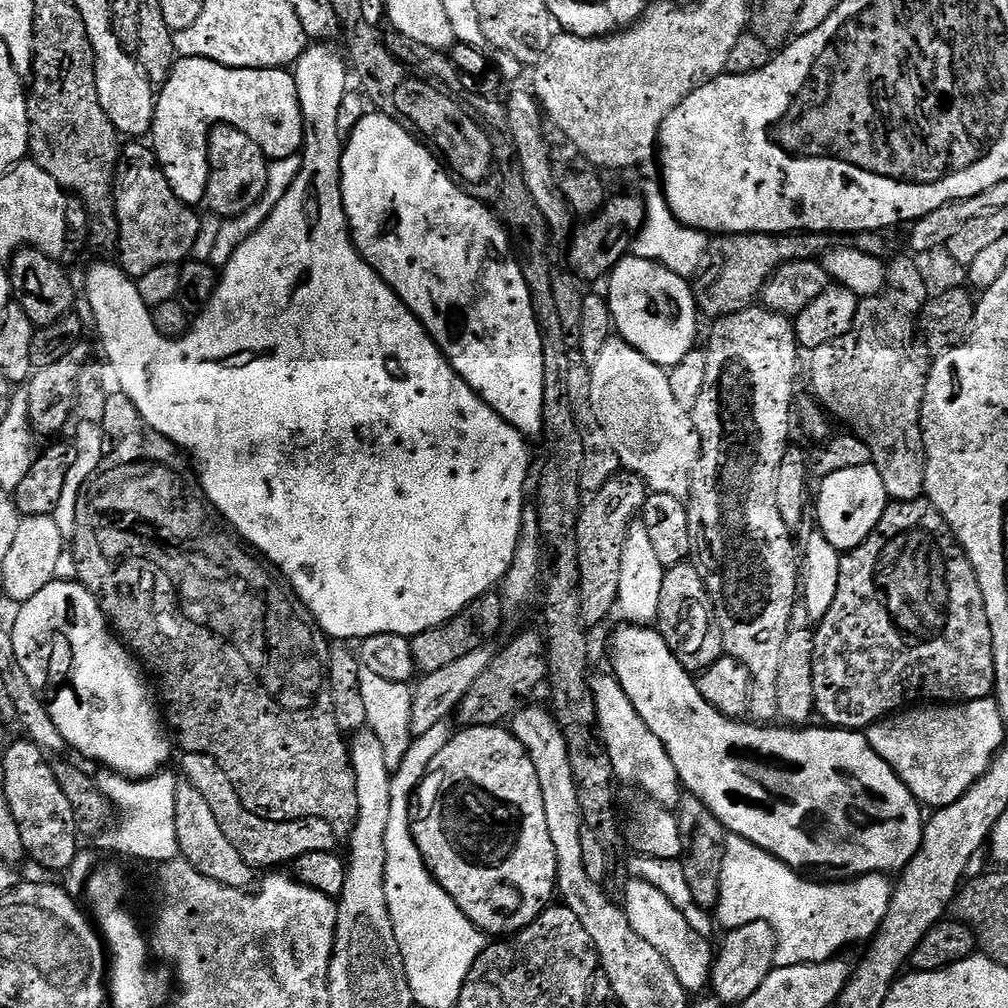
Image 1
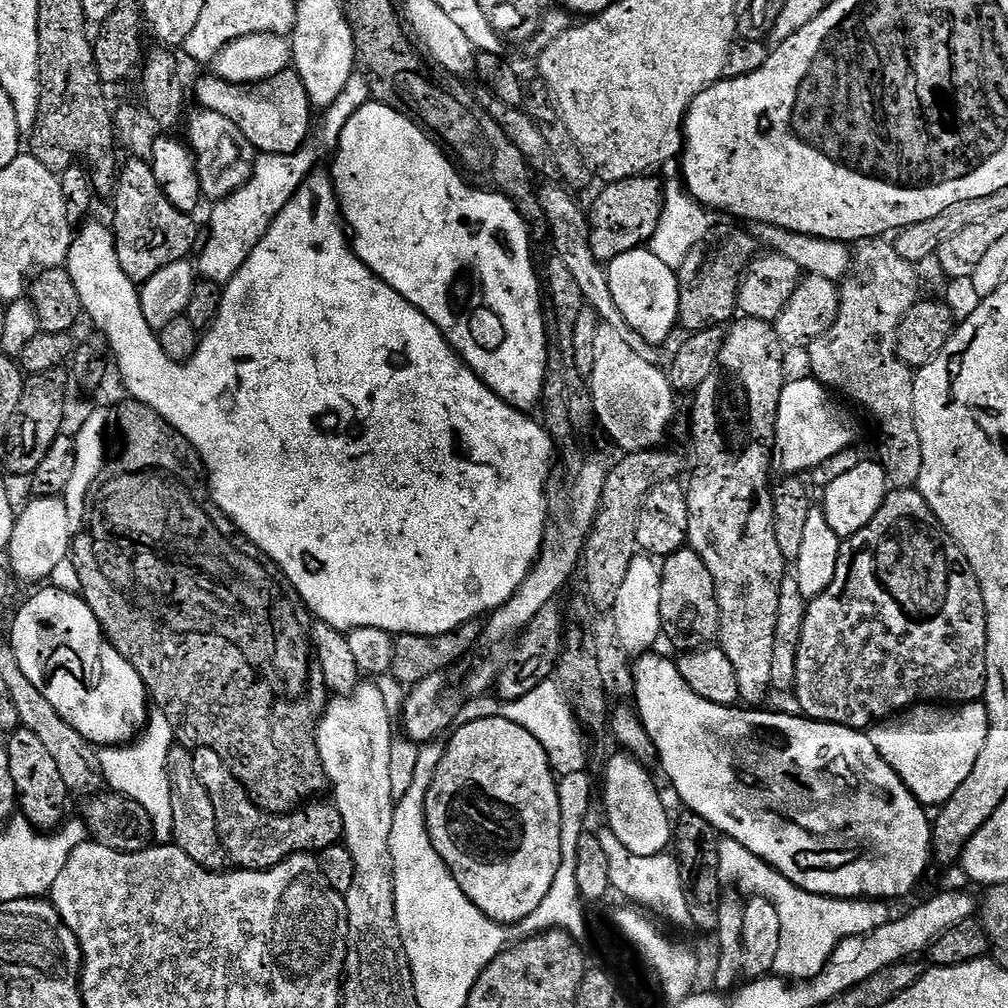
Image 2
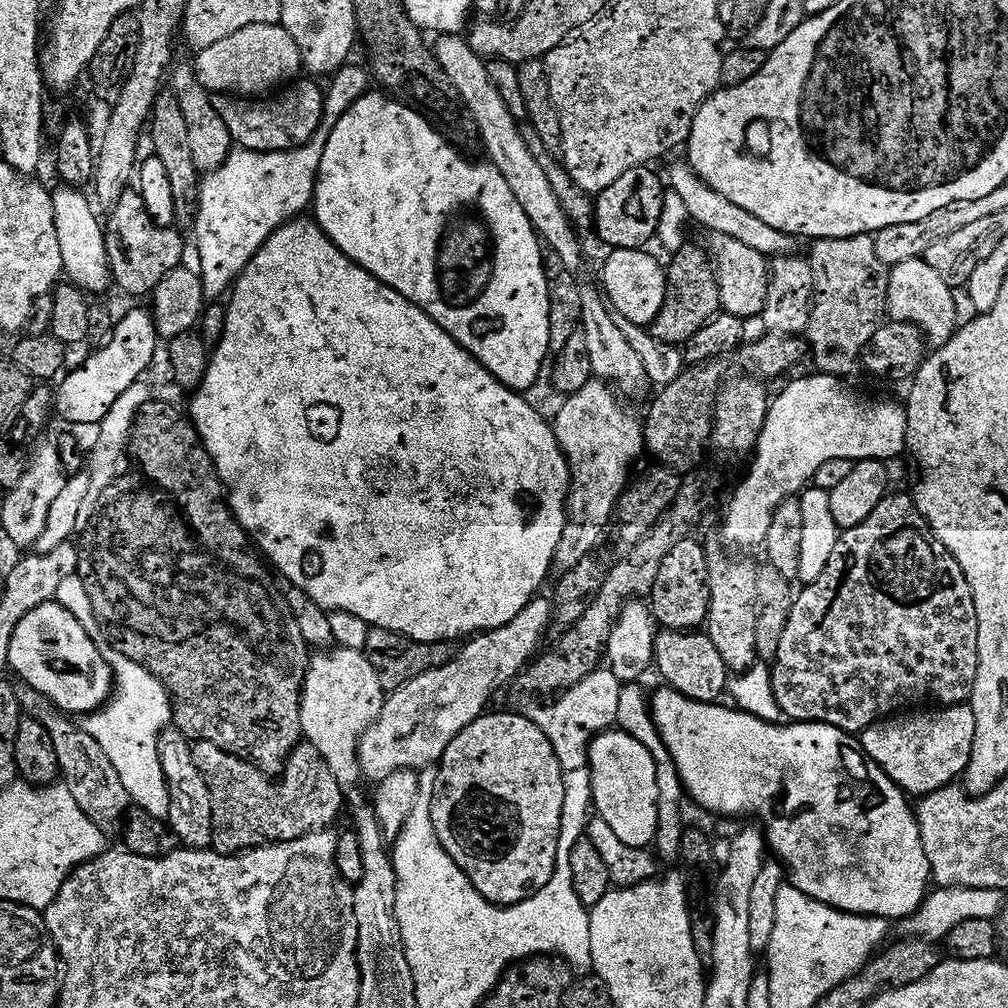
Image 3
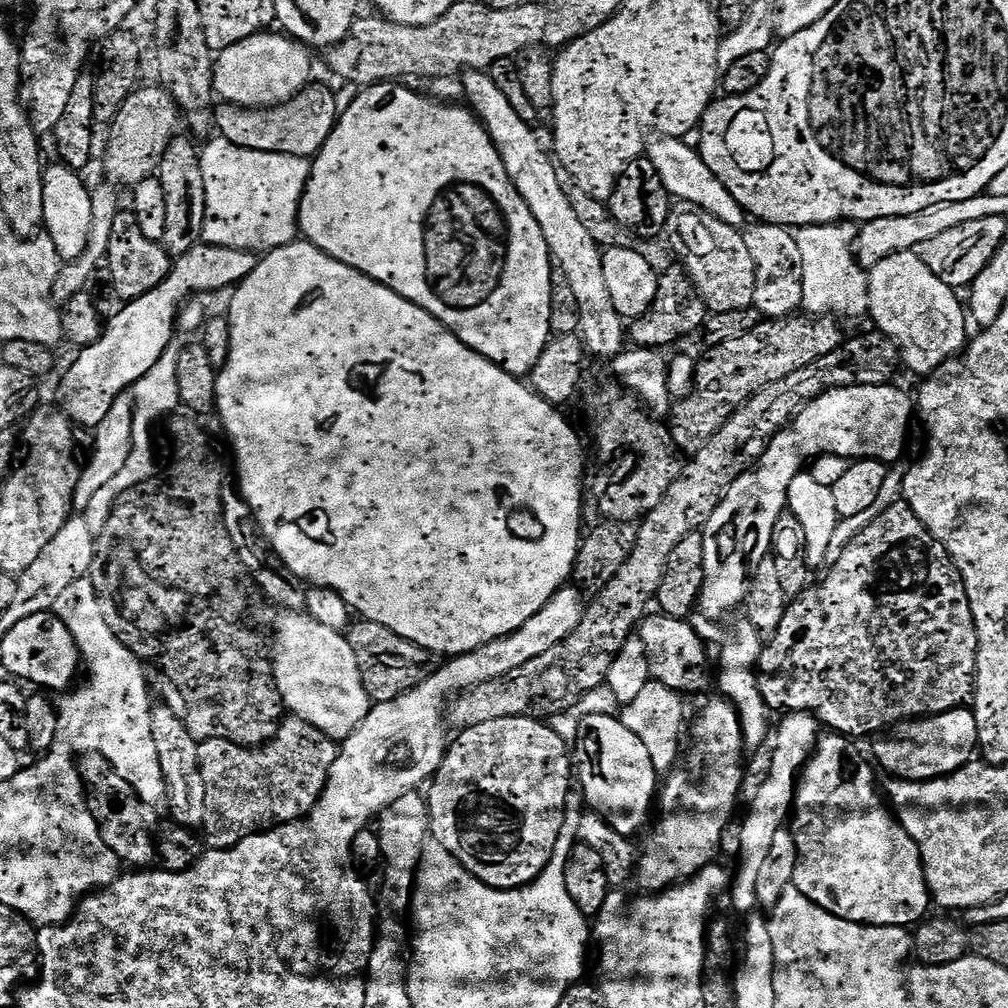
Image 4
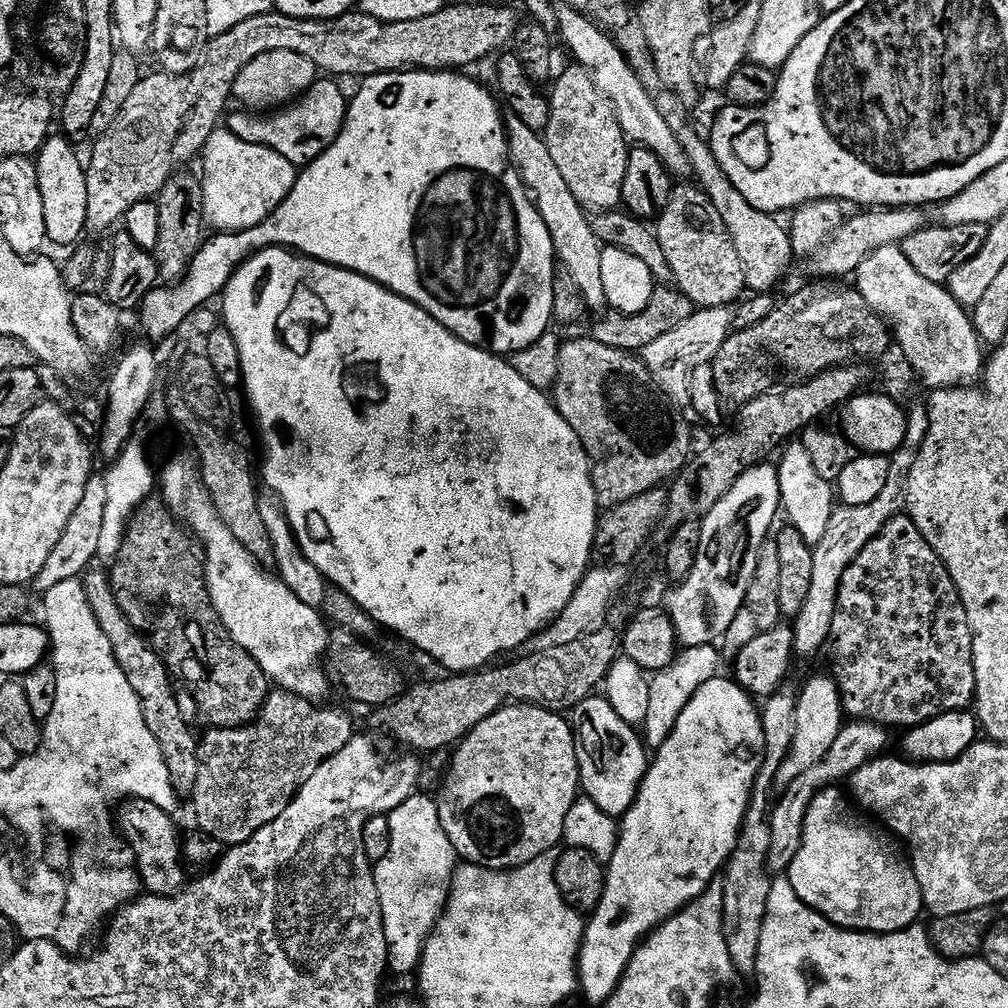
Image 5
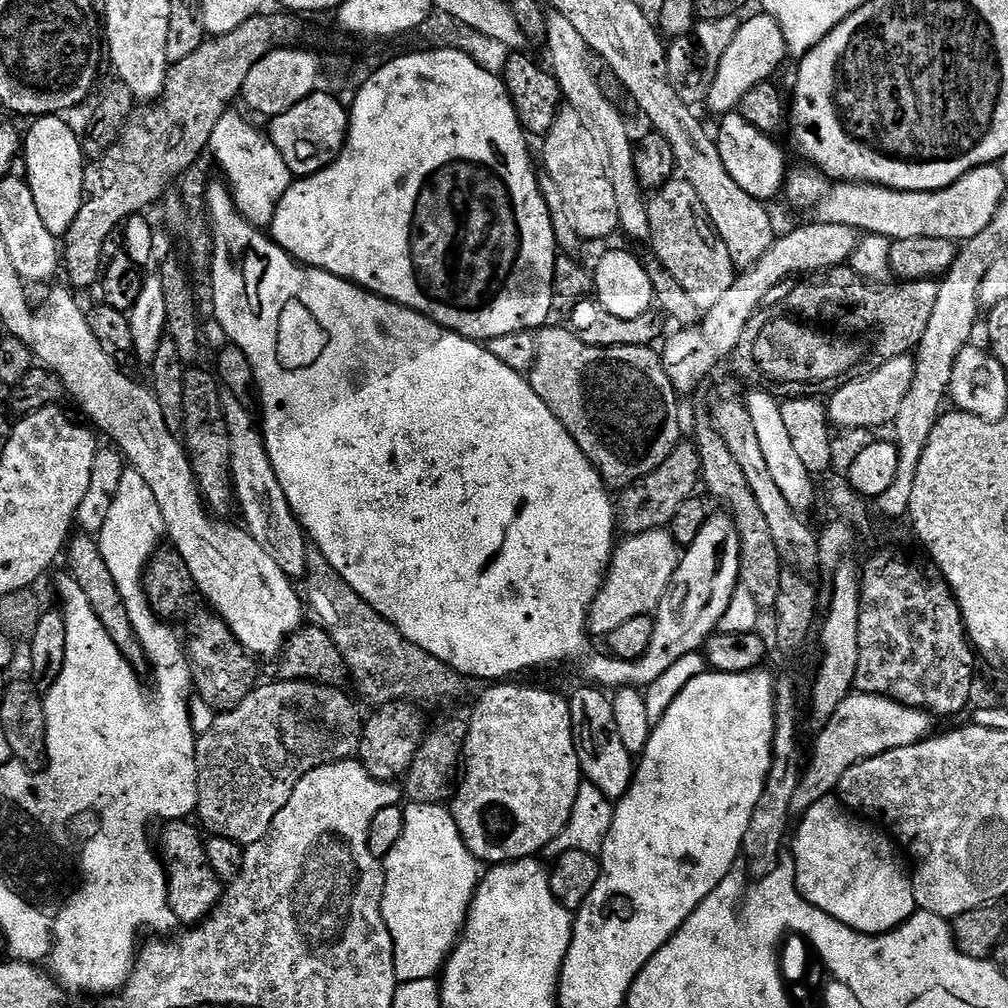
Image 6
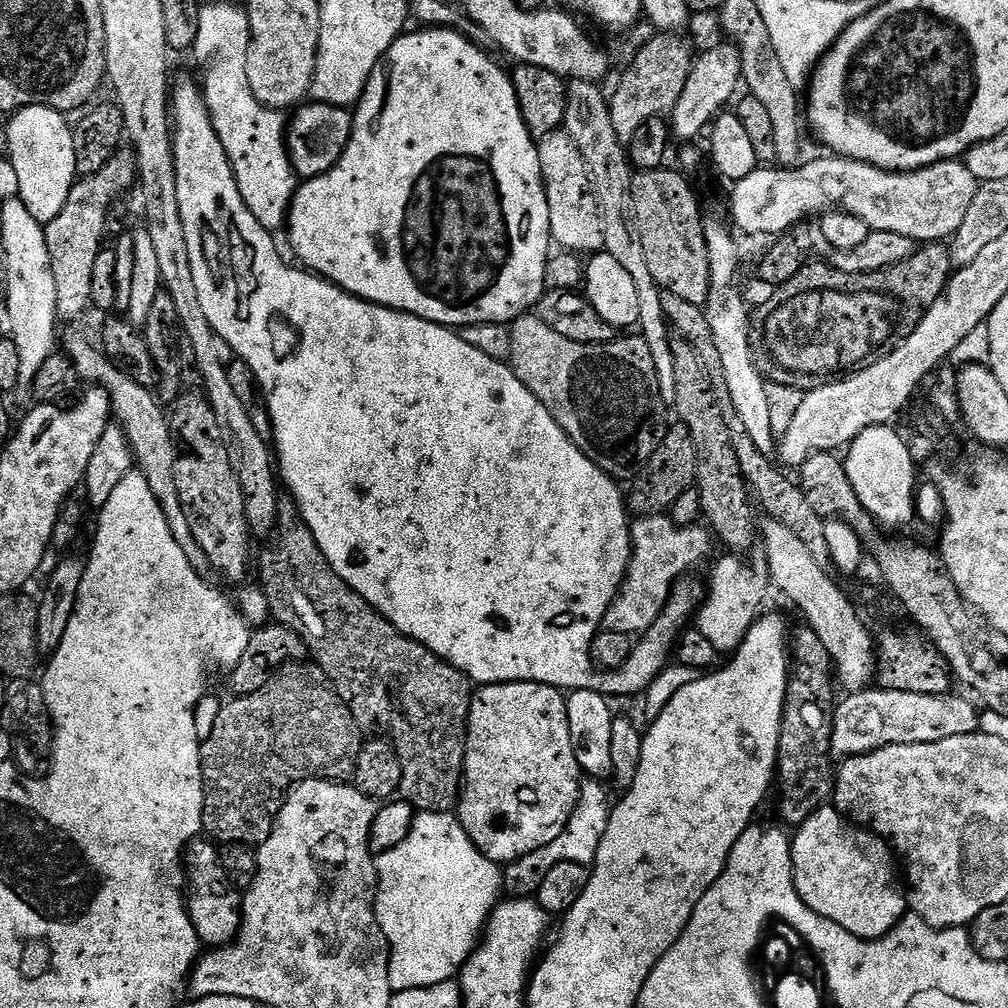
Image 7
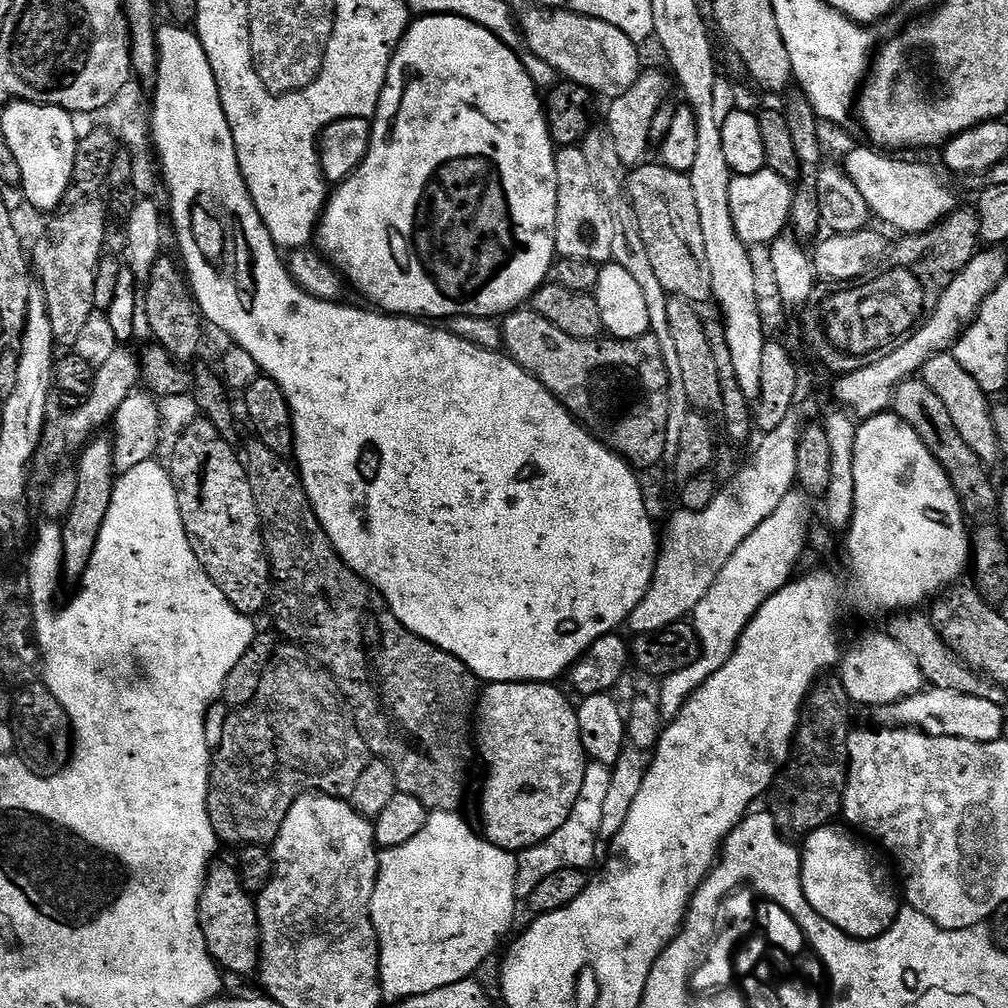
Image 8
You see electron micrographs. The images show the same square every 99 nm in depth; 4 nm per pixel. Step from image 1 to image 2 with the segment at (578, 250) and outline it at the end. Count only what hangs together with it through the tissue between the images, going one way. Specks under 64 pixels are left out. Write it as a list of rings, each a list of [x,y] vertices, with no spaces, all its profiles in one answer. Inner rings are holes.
[[[651,175],[631,176],[613,184],[604,184],[592,204],[588,217],[589,248],[601,262],[611,262],[630,250],[651,241],[660,221],[662,184]]]

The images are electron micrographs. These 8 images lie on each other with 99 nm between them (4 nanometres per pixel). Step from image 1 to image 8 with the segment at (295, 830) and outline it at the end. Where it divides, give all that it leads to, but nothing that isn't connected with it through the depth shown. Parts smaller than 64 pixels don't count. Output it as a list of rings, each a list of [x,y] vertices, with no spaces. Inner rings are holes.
[[[292,642],[285,643],[285,645],[285,648],[284,645],[277,647],[276,651],[272,653],[272,659],[264,667],[264,672],[260,676],[260,685],[252,701],[227,713],[229,716],[225,718],[224,729],[220,732],[220,745],[215,745],[214,748],[212,777],[208,779],[208,813],[217,837],[223,843],[225,840],[228,844],[236,844],[235,846],[271,845],[275,841],[278,830],[282,830],[282,822],[286,822],[286,814],[290,810],[290,806],[294,806],[294,802],[299,796],[319,790],[328,796],[351,797],[352,792],[358,786],[358,778],[362,778],[362,770],[366,770],[370,759],[368,744],[364,741],[360,727],[357,726],[353,713],[346,703],[344,693],[336,685],[336,680],[329,674],[328,669],[322,667],[303,647]]]

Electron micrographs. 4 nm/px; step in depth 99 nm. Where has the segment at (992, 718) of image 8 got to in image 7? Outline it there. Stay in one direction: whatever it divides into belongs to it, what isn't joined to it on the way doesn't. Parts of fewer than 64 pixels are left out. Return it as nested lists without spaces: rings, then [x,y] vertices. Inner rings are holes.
[[[879,686],[845,695],[835,705],[832,717],[833,753],[840,758],[864,756],[895,744],[942,742],[946,738],[977,731],[981,724],[975,706],[964,696],[952,695],[914,694]]]

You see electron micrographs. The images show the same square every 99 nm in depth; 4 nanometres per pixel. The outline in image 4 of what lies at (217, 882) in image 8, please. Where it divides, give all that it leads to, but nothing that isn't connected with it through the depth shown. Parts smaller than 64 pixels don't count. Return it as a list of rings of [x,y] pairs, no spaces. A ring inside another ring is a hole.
[[[85,752],[79,757],[80,780],[84,783],[84,794],[88,798],[88,809],[102,834],[102,842],[114,850],[121,865],[132,870],[144,870],[158,860],[157,809],[145,800],[114,770],[111,762],[101,752]]]

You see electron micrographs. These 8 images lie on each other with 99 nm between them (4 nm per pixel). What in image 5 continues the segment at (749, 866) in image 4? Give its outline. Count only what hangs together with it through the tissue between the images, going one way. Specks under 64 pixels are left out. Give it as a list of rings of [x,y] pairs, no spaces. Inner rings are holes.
[[[812,676],[804,684],[804,689],[799,689],[796,697],[796,710],[794,712],[794,740],[788,757],[782,762],[778,770],[777,785],[783,786],[794,782],[798,774],[806,774],[814,762],[822,762],[830,746],[834,746],[834,738],[844,729],[846,713],[840,701],[840,687],[836,684],[835,676]]]

